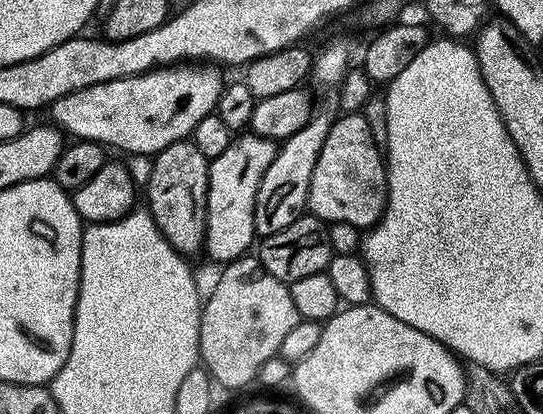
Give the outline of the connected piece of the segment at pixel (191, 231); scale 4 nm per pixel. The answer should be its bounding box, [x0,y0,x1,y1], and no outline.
[146,139,209,255]

